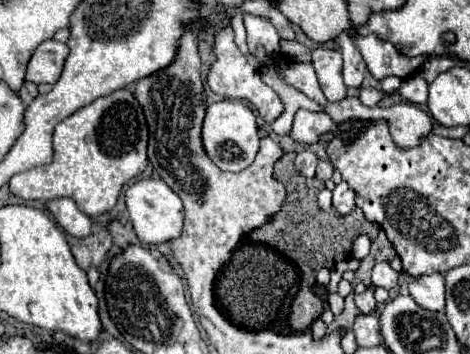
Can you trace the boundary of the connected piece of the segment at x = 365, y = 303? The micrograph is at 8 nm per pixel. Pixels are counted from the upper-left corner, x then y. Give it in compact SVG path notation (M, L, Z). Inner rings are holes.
M367 288L367 292L355 294L355 304L357 304L357 308L359 308L363 314L373 312L373 310L375 310L375 304L377 304L375 298L373 298L373 290Z

